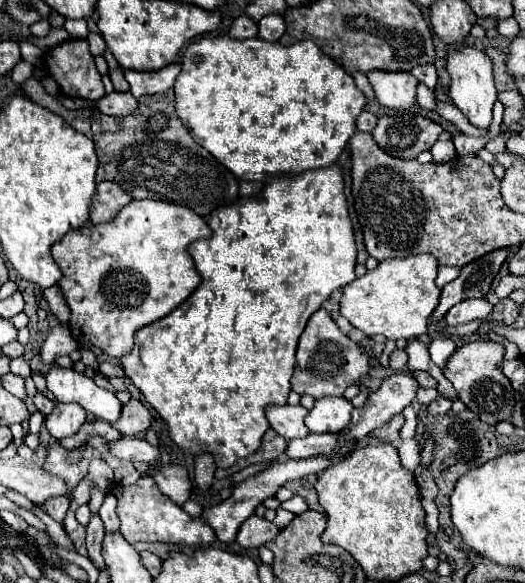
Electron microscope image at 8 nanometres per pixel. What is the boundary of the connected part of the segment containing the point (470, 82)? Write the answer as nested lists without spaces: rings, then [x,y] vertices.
[[[459,45],[447,49],[447,73],[451,77],[449,97],[463,111],[463,115],[475,127],[489,127],[493,103],[497,101],[497,89],[493,81],[493,63],[487,53],[479,51],[473,45]]]

